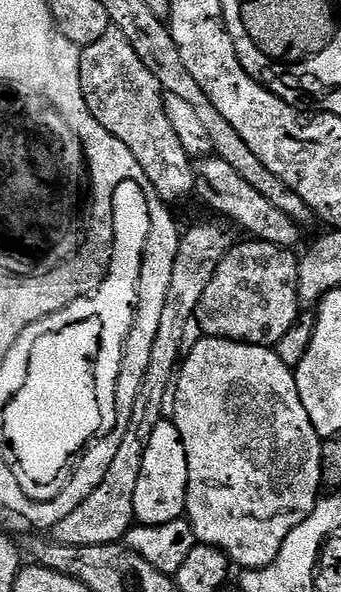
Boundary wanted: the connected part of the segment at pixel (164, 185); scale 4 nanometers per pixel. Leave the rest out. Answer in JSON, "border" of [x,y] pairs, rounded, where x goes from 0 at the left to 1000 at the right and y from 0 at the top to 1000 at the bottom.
{"border":[[[334,44],[317,46],[311,57],[287,71],[243,76],[235,90],[235,130],[240,132],[240,166],[264,179],[264,193],[311,213],[346,240],[370,240],[381,260],[405,267],[405,280],[428,301],[457,318],[481,343],[504,348],[513,338],[540,338],[575,321],[575,302],[563,285],[566,265],[534,253],[534,238],[510,226],[499,199],[487,199],[481,147],[428,118],[428,105],[393,91],[393,78],[370,71],[370,57]]]}

